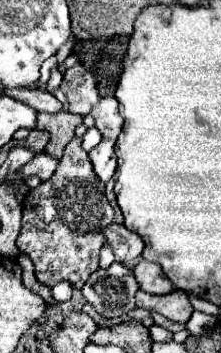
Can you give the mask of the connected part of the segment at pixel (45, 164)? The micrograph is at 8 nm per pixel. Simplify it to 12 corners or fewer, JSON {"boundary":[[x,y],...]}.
{"boundary":[[37,153],[21,167],[19,177],[35,175],[49,181],[57,169],[57,157]]}

